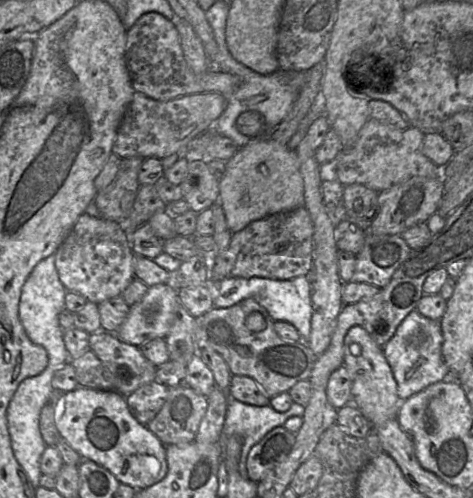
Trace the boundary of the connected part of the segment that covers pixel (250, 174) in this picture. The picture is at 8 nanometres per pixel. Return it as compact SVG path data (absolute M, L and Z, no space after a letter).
M251 138L250 141L243 147L240 147L238 151L234 154L232 158L225 162L226 171L222 179L219 181L219 200L218 203L222 207L225 213L226 222L228 228L232 233L241 231L247 225L255 220L263 219L269 215L294 210L300 207L304 207L304 181L300 172L300 162L297 153L294 149L288 147L288 145L283 145L271 138Z

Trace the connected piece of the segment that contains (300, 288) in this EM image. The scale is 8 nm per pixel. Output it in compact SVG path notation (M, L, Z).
M299 276L291 280L273 280L267 278L253 277L253 278L226 278L228 283L221 281L216 288L216 295L223 295L223 291L228 291L228 296L221 296L220 299L215 298L214 307L221 305L228 305L228 308L237 304L238 302L253 298L263 308L274 321L285 321L298 330L301 339L307 340L311 330L312 318L312 303L311 303L311 283L309 276Z

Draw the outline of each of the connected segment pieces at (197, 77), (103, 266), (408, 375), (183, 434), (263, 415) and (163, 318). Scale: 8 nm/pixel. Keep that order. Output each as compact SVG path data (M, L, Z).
M157 12L142 15L127 29L125 59L134 91L158 101L203 92L229 96L241 85L241 79L229 73L210 70L201 74L194 73L184 58L176 26Z
M82 213L55 252L56 271L67 292L76 292L85 297L88 302L95 304L121 295L135 278L133 272L134 253L131 249L129 235L130 232L125 230L124 224Z
M414 309L385 344L383 353L396 380L398 396L401 401L424 390L431 384L450 378L450 370L442 356L442 343L440 322L427 318Z
M188 386L167 387L166 400L146 427L164 444L194 441L208 407L208 397Z
M229 397L219 441L221 461L226 461L227 437L241 436L243 438L243 446L238 471L242 478L248 479L246 460L251 448L268 432L278 426L283 426L288 418L293 416L303 417L304 412L305 406L295 402L286 412L278 412L270 405L254 406Z
M172 282L148 287L143 297L129 306L116 335L134 346L155 338L164 339L172 324L177 301L177 289Z

